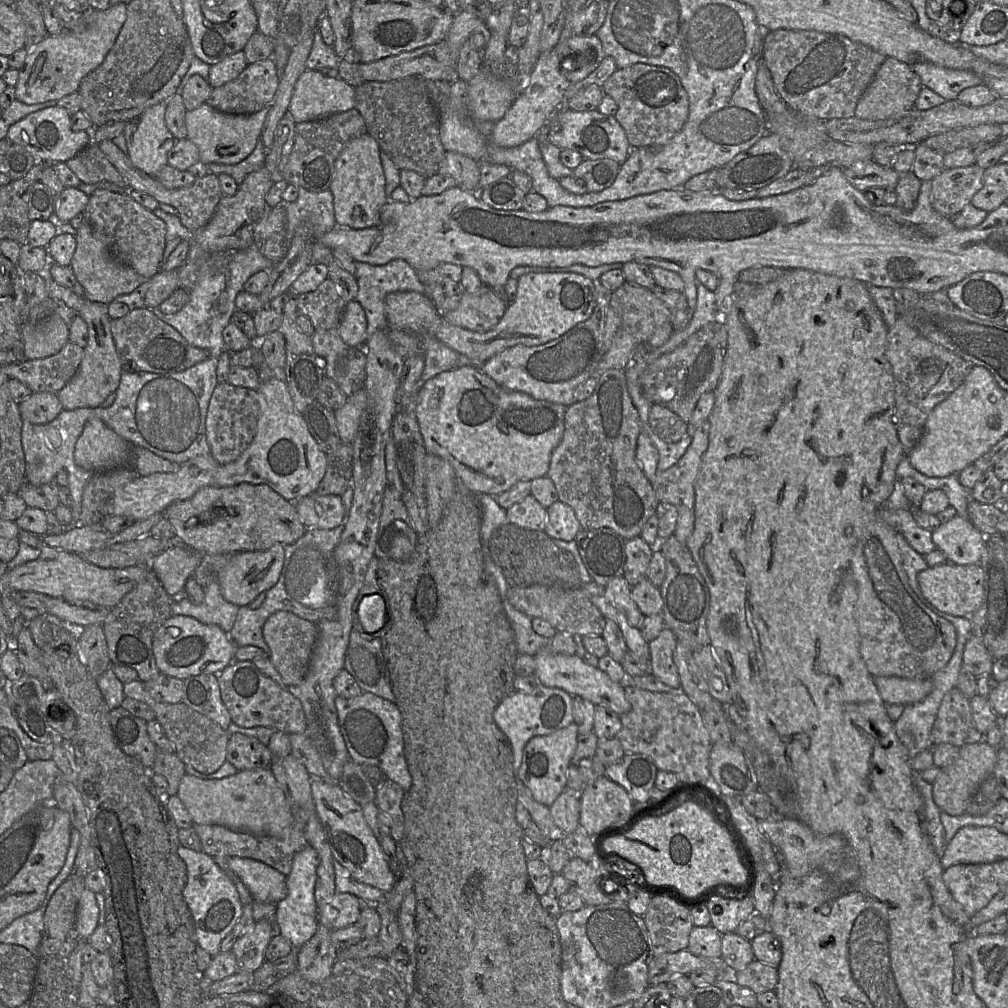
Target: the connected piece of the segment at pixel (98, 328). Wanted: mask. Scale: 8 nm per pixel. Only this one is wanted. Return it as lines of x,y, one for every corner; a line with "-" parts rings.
85,299
77,314
87,324
88,342
84,348
84,354
75,375
57,393
65,410
96,408
100,406
108,395
115,393
122,373
122,361
116,351
111,333
111,318
108,314
107,305

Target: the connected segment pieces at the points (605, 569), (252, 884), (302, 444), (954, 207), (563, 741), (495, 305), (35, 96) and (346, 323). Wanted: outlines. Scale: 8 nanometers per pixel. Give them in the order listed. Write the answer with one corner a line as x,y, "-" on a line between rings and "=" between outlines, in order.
608,528
582,530
575,538
578,551
584,566
592,582
604,587
609,581
616,577
623,577
625,566
625,542
626,540
=
229,857
227,864
255,901
278,903
287,896
286,876
271,866
242,857
=
271,378
261,382
257,390
261,395
261,411
255,437
238,459
216,469
213,484
265,484
287,501
296,502
317,490
326,473
327,455
311,435
303,415
295,409
284,380
=
977,165
944,169
931,181
933,209
949,218
961,211
982,188
984,170
=
572,722
552,734
533,737
525,745
517,777
530,790
537,802
549,807
567,788
567,769
572,764
578,735
578,726
=
483,284
474,292
464,292
458,307
453,311
446,311
445,319
454,326
484,333
498,324
506,307
495,292
=
127,4
111,5
103,11
89,9
84,12
86,28
82,32
62,32
47,35
31,49
19,70
15,87
16,100
24,104
57,101
78,91
82,80
99,67
111,50
127,18
=
356,300
347,302
337,327
342,340
355,348
363,348
367,342
367,318
363,307

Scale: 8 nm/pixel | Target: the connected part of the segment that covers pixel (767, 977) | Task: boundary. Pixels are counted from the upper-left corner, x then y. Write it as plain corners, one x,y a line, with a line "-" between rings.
753,960
744,969
735,973
735,982
749,988
755,994
775,991
778,983
777,967

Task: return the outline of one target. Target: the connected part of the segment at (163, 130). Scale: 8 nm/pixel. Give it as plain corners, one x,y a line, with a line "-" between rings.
166,102
146,109
137,119
128,122
123,131
127,145
127,156
131,163
143,173
155,177
156,173
168,164
167,154
176,139
165,123

